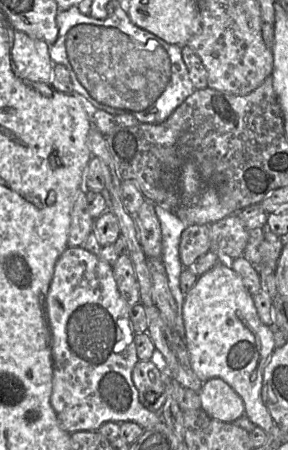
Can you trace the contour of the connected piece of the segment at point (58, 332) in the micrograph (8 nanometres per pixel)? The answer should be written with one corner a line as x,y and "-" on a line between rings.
67,247
57,260
54,267
53,278
50,283
46,298
46,313
52,335
52,358
53,358
53,388
51,394
51,405
56,412
61,426
69,433
76,431
96,431
106,422
134,421
143,428
149,428
162,421
160,411
151,411
144,407
139,400
138,390
134,385
132,373
134,366
139,361
135,345
135,331
130,319
130,305
120,294
114,278
113,267
97,255
89,252
83,247

